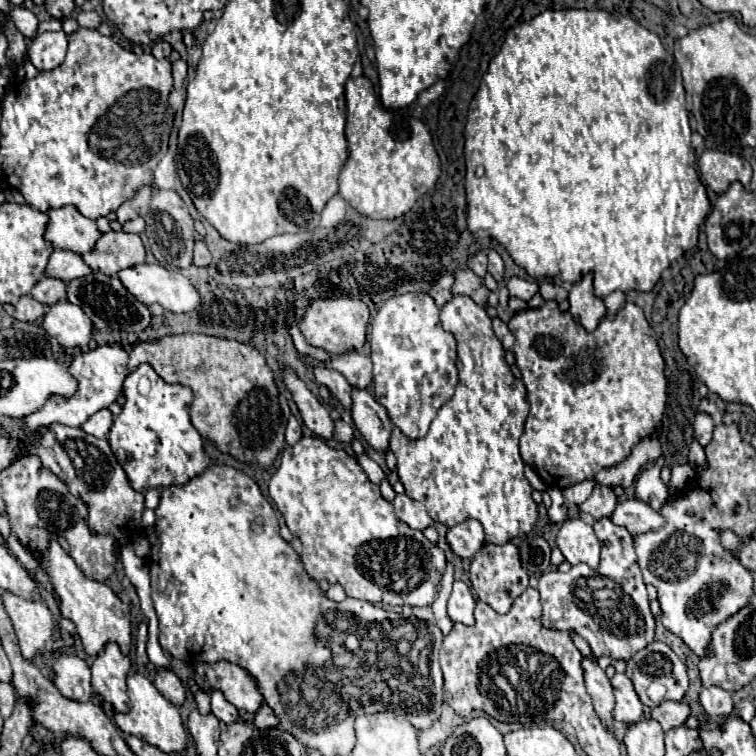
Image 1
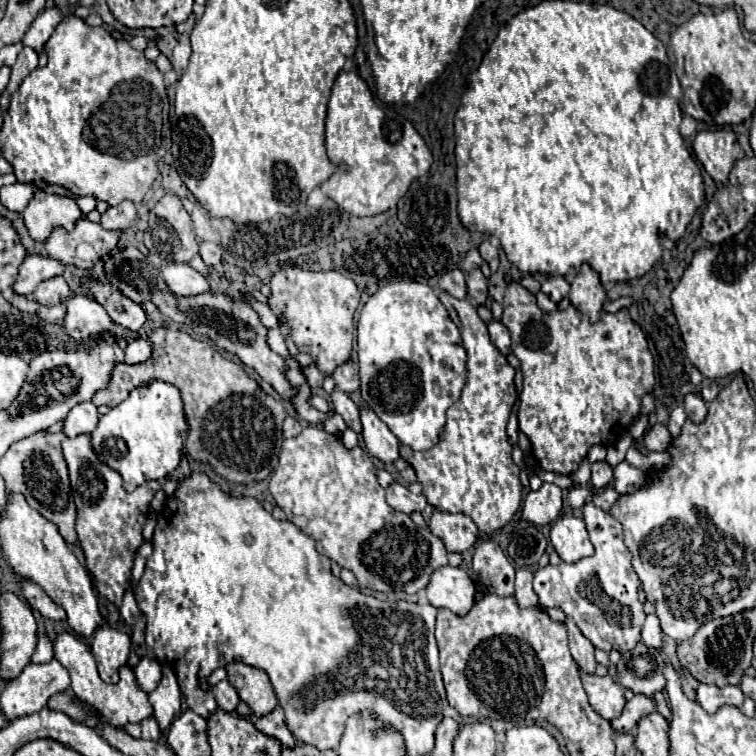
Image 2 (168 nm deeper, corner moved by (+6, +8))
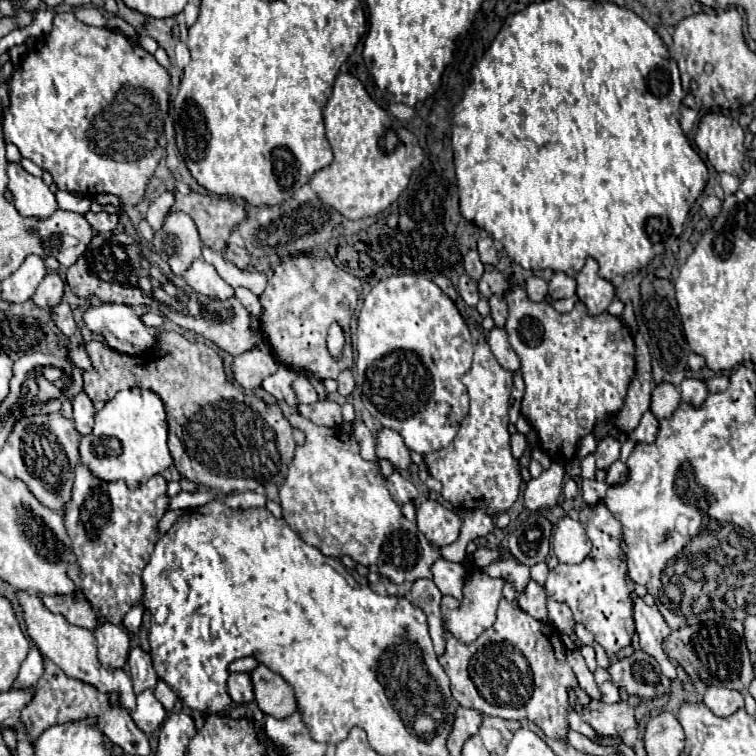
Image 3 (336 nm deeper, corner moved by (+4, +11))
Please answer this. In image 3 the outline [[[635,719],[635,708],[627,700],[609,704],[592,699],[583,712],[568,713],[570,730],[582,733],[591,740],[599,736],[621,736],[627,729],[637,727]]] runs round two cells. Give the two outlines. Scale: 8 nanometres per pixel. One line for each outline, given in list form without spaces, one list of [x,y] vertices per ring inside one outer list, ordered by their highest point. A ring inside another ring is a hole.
[[[592,699],[579,714],[603,737],[621,736],[627,729],[634,729],[638,725],[635,708],[629,705],[627,700],[609,704]]]
[[[572,711],[568,713],[568,721],[570,730],[582,733],[582,735],[585,735],[585,737],[591,740],[597,739],[597,737],[599,737],[597,731],[595,731],[595,729],[593,729],[589,723],[582,719],[578,712]]]

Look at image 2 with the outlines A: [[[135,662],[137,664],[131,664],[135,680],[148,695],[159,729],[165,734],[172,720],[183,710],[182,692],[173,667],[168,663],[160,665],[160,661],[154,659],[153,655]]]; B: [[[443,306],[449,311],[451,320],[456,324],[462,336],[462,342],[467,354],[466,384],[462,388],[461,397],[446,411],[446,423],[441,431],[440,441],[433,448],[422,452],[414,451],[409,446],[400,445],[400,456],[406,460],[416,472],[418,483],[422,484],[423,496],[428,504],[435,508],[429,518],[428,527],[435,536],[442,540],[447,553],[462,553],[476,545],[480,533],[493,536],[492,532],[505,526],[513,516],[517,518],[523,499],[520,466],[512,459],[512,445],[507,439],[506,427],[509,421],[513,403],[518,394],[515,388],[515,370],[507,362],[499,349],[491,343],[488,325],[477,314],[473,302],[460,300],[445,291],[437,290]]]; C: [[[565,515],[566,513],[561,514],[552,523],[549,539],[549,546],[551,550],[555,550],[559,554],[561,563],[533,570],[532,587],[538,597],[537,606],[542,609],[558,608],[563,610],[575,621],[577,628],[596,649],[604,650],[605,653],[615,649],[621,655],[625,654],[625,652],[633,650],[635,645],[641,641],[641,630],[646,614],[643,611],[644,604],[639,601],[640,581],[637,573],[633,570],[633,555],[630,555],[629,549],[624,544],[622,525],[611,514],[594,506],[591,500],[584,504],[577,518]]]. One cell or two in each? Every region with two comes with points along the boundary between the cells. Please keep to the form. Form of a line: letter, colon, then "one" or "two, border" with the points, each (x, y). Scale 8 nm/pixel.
A: two, border (162, 665), (159, 683), (147, 694)
B: two, border (435, 509), (464, 513), (480, 532)
C: two, border (579, 515), (586, 527), (593, 552), (572, 563), (561, 561)

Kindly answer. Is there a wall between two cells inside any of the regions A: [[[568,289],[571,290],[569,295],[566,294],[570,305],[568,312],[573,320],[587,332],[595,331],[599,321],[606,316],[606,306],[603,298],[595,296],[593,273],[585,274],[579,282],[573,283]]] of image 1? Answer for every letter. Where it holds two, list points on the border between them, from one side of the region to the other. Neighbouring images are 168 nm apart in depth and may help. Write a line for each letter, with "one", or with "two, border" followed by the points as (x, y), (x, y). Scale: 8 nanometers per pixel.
A: one

